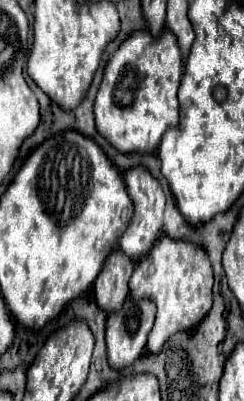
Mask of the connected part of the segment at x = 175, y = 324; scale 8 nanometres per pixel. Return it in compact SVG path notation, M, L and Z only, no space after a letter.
M161 236L153 250L139 260L133 276L131 276L131 296L133 298L149 298L157 306L155 324L149 332L147 354L159 354L165 342L185 330L193 330L203 322L213 304L213 268L209 258L205 258L201 246L187 244L183 240L173 240L169 236Z

